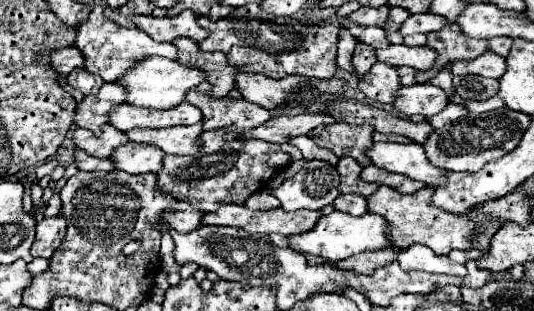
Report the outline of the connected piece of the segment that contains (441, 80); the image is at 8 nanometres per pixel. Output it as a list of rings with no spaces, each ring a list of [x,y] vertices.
[[[448,63],[446,67],[442,67],[428,83],[432,83],[432,85],[438,85],[442,91],[446,91],[446,95],[448,97],[452,97],[452,91],[454,91],[454,85],[452,85],[452,73],[450,73],[450,67],[452,67],[452,63]]]

